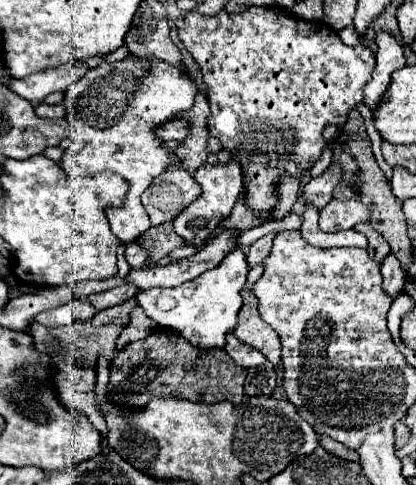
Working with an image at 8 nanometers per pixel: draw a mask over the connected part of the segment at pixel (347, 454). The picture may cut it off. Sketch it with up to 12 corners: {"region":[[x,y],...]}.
{"region":[[321,436],[321,446],[343,460],[359,462],[353,450],[341,442]]}

